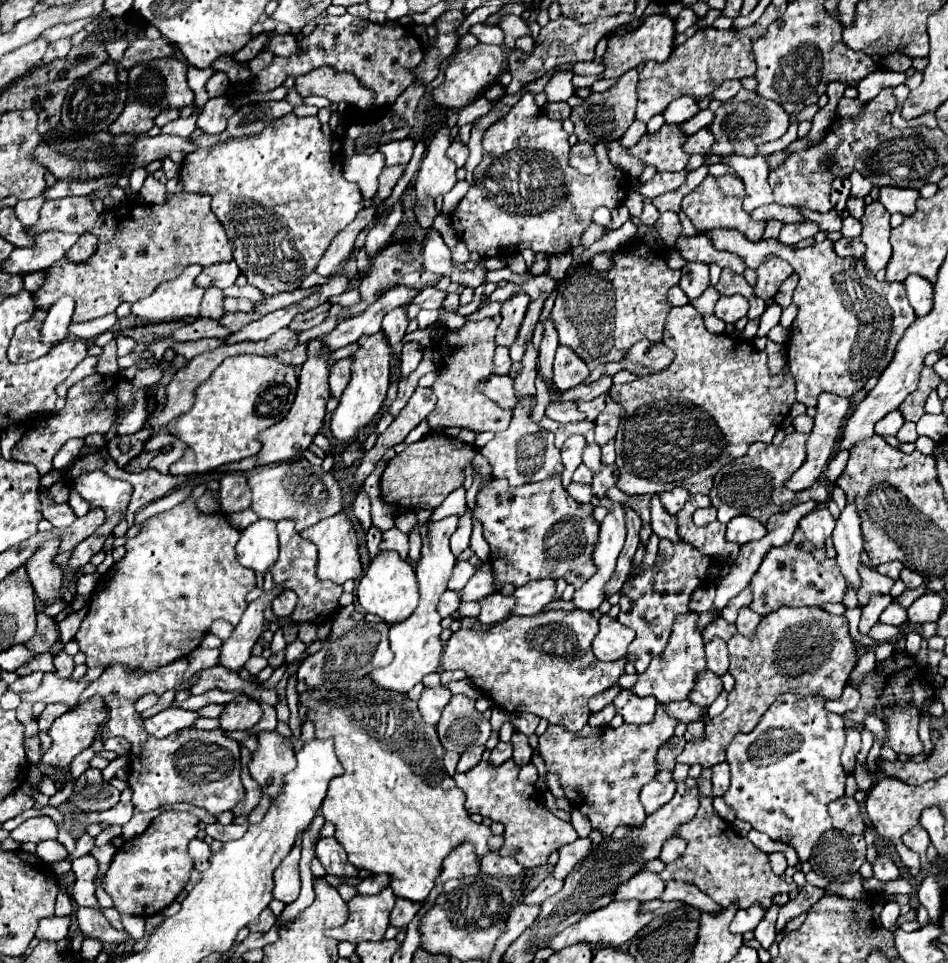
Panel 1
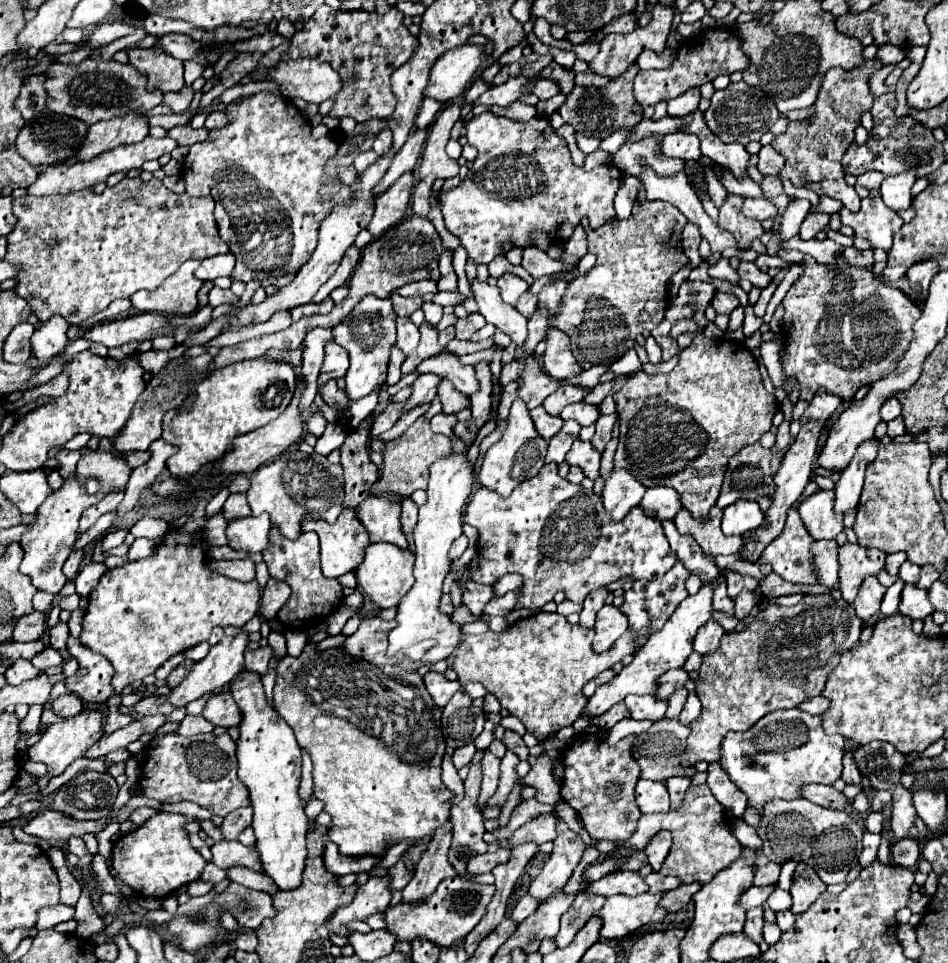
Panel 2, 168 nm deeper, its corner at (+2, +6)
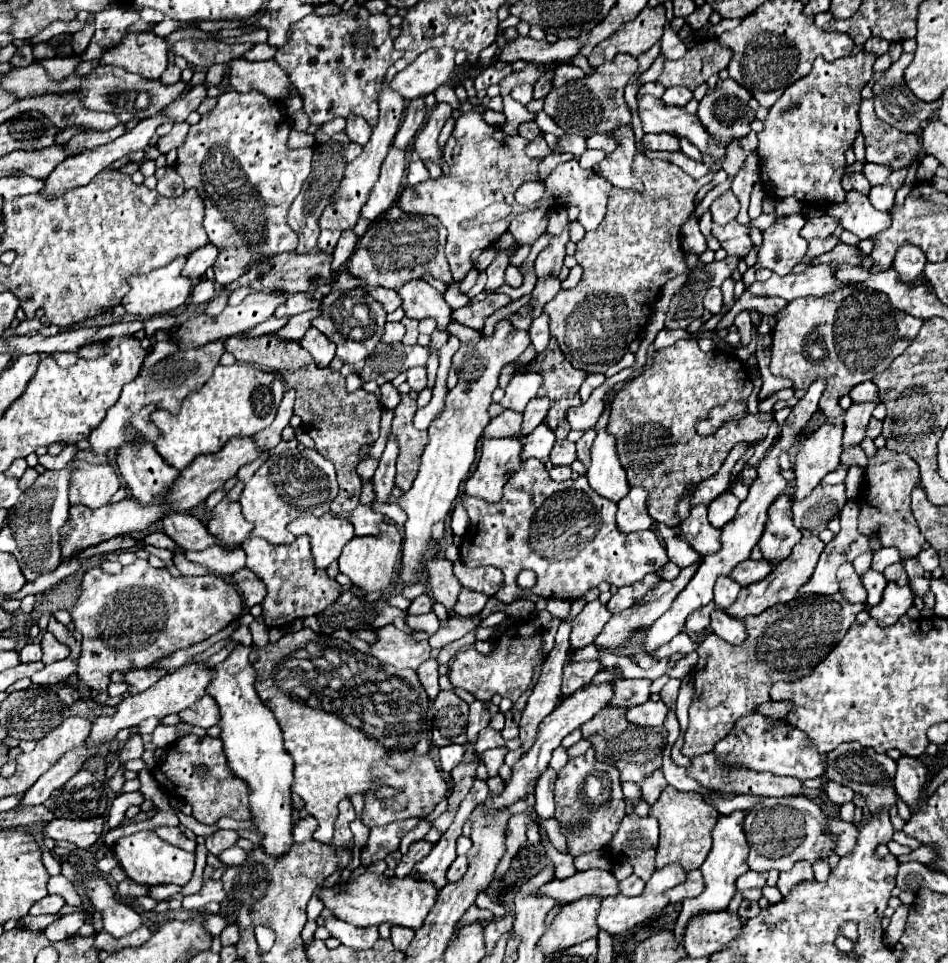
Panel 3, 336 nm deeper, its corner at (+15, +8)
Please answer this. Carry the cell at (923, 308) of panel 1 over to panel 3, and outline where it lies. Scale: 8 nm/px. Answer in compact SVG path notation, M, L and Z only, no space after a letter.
M903 245L895 255L893 269L899 273L903 283L913 283L915 279L919 279L923 275L925 263L927 263L925 253L919 247Z

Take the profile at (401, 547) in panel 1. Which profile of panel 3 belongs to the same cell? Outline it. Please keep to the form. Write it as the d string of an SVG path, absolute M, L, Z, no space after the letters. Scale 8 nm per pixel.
M361 503L353 511L343 513L343 517L353 523L357 537L375 537L375 535L379 535L381 533L379 525L385 519L381 513L373 511L371 505L361 505Z

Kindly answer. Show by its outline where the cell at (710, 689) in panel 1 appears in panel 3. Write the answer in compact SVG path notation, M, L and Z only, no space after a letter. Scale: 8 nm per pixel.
M621 679L615 685L615 695L609 703L619 707L641 705L649 699L649 687L651 687L651 679Z

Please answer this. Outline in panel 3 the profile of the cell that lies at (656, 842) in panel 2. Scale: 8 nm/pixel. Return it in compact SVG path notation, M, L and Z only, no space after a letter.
M627 815L619 831L607 845L607 851L617 863L631 863L633 873L643 881L649 881L655 871L655 849L659 839L659 825L655 817Z

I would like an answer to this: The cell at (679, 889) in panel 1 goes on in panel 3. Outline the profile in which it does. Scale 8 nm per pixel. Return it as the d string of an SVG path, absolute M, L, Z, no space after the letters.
M629 875L625 881L619 883L619 889L623 895L641 895L645 883L637 875Z

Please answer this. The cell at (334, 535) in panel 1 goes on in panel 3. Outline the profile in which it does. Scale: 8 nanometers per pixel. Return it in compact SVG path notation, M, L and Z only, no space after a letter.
M325 513L321 517L299 517L289 523L289 531L293 535L309 535L317 569L327 569L333 561L337 561L343 545L355 537L353 525L331 513Z

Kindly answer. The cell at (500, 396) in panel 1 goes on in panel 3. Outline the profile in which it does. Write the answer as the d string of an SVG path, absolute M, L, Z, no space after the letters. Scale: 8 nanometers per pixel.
M379 343L377 349L369 355L365 369L361 371L361 379L363 381L375 381L377 377L385 377L389 381L393 381L399 373L405 373L411 367L427 367L427 359L431 355L439 357L439 349L433 347L421 347L421 345L413 345L407 347L403 343L393 343L393 345L385 345Z

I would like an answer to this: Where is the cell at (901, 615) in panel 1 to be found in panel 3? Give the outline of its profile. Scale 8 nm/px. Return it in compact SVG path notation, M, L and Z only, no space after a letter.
M869 569L865 575L861 575L861 581L867 589L867 605L873 607L881 601L883 597L883 591L885 591L885 585L887 585L887 579L883 577L883 573L877 573L873 569Z

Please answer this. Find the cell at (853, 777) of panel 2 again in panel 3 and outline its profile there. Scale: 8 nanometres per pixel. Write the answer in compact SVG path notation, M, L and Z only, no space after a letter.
M831 781L831 783L825 785L825 795L827 795L835 805L843 805L843 803L847 803L847 801L853 799L853 791L851 791L849 787L845 787L845 785L837 785L835 781Z

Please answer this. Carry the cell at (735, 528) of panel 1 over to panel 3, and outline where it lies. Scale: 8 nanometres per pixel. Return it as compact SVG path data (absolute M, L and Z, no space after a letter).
M723 493L719 495L711 505L709 505L709 523L713 523L715 527L723 527L725 523L729 523L739 507L739 499L733 493Z

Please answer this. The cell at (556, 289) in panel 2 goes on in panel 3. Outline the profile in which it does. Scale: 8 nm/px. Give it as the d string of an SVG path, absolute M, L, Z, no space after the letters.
M565 227L565 231L559 235L559 237L553 237L553 241L549 243L547 249L543 249L533 267L535 267L535 273L537 273L537 279L541 277L557 277L561 267L563 267L563 259L565 259L565 245L569 241L569 229Z

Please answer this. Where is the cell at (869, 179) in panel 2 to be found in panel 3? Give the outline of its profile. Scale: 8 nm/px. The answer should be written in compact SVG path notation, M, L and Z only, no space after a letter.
M865 163L865 167L863 167L863 175L869 179L869 183L871 185L881 185L885 179L887 179L887 175L891 173L891 169L889 167L885 167L885 165L873 165L873 163Z

